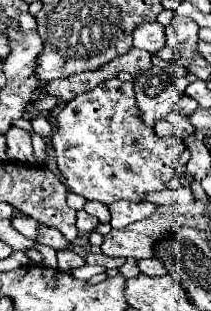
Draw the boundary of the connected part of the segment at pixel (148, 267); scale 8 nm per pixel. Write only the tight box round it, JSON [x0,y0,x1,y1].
[137,257,165,275]

